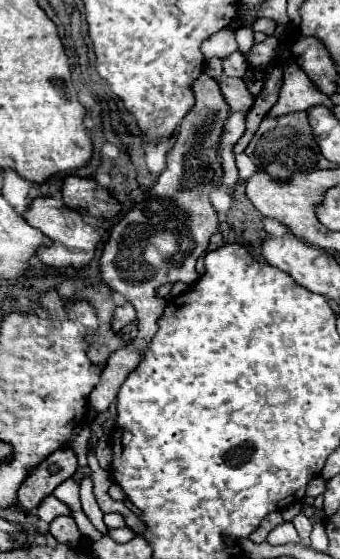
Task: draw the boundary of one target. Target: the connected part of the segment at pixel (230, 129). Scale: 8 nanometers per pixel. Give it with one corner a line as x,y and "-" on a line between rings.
238,110
238,112
230,112
224,126
222,126
222,134
218,140
218,152
222,156
222,166
224,166
224,184
230,188
234,188
236,180
238,180
238,168
236,168
236,160
234,160
234,144
244,136
246,132
246,116
248,110

